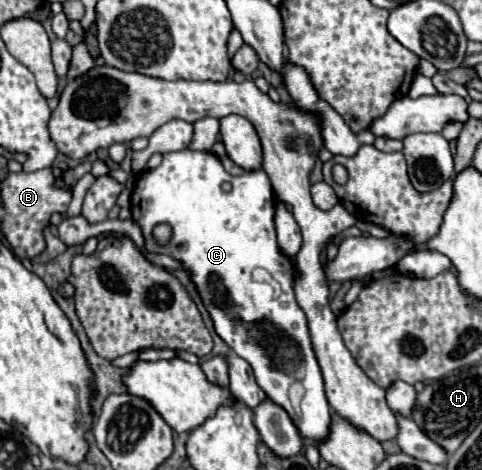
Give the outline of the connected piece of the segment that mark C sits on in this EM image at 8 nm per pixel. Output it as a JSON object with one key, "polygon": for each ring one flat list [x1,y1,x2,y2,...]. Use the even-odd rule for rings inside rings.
{"polygon":[[176,151,162,155,162,163,146,173,140,173,134,191,132,191,132,215,134,221,140,225,146,249,154,253,170,255,192,273,192,279,200,291,200,297,212,315,216,333,234,349,236,355,246,359,250,367,254,369,256,381,262,387,262,391,274,401,276,405,282,405,294,425,298,427,298,433,302,439,306,439,312,445,320,445,326,441,330,433,330,405,324,395,324,381,322,373,316,361,316,355,310,345,310,335,306,327,306,315,298,307,294,299,294,265,290,257,286,257,276,243,276,231,274,231,274,209,276,209,276,195,270,185,270,179,264,171,250,171,238,177,232,177,224,171,220,159,210,151],[230,181,232,191,224,193,222,183],[160,223,170,225,172,239,166,245,160,245,154,241,152,229],[254,269,264,269,272,275,272,279,280,285,280,293,274,293,272,285,258,283,252,279]]}

